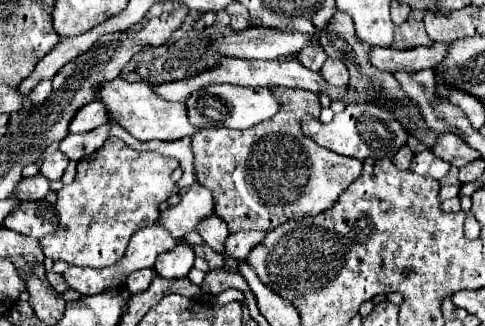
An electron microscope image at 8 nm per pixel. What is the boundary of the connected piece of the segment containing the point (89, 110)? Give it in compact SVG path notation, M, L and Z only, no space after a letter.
M100 100L90 102L74 116L74 122L70 122L70 132L90 132L106 122L108 122L106 106Z

